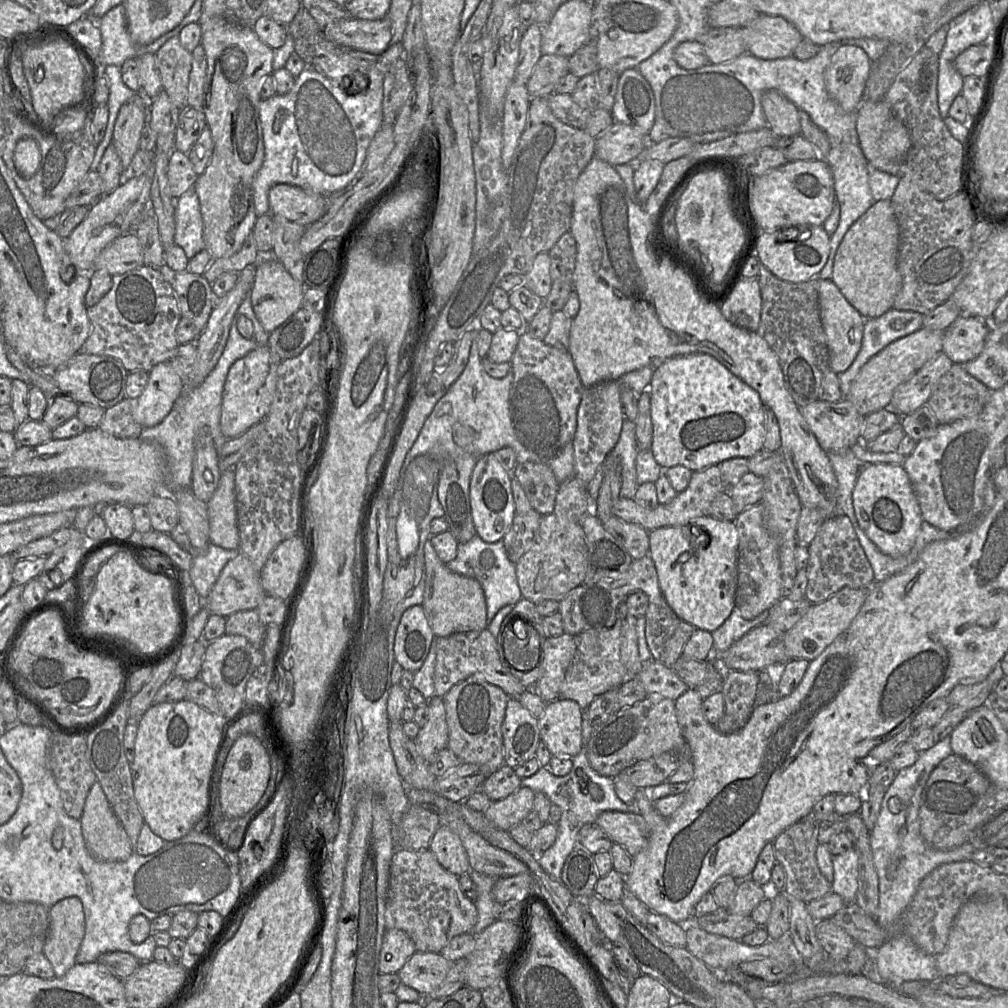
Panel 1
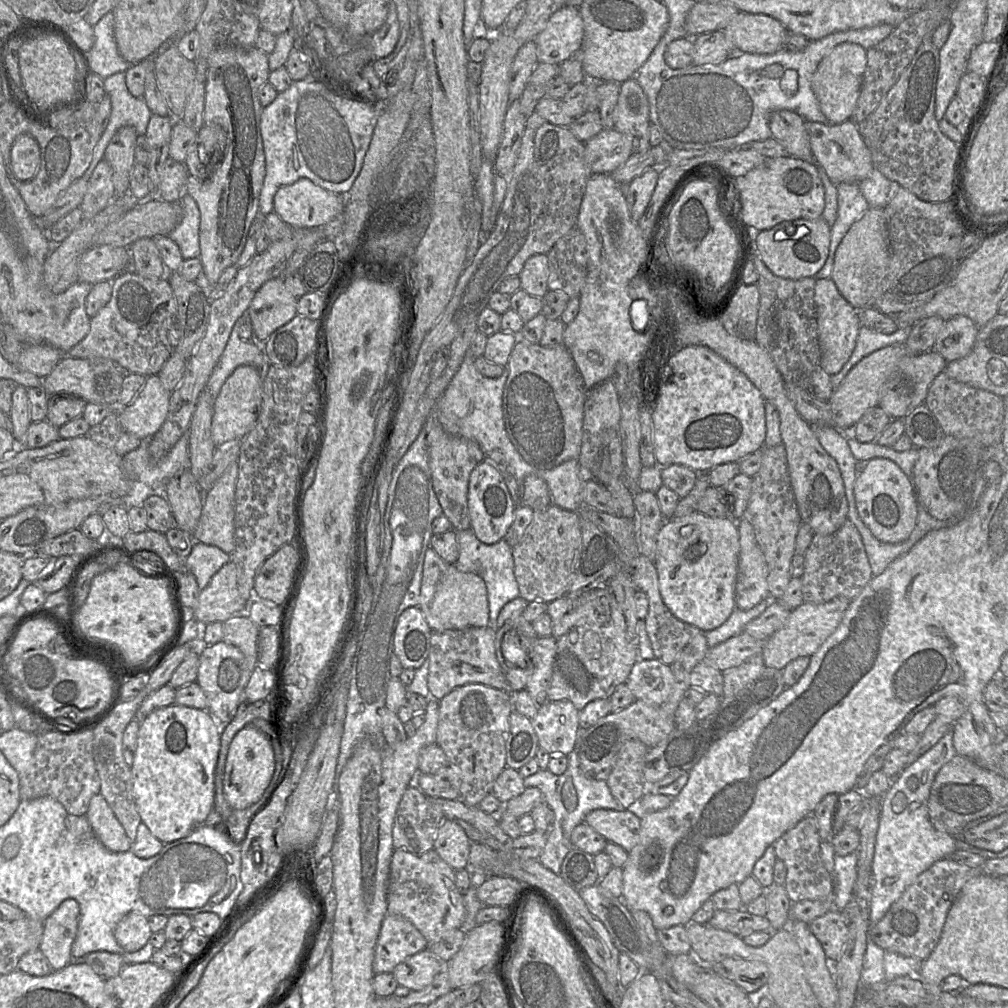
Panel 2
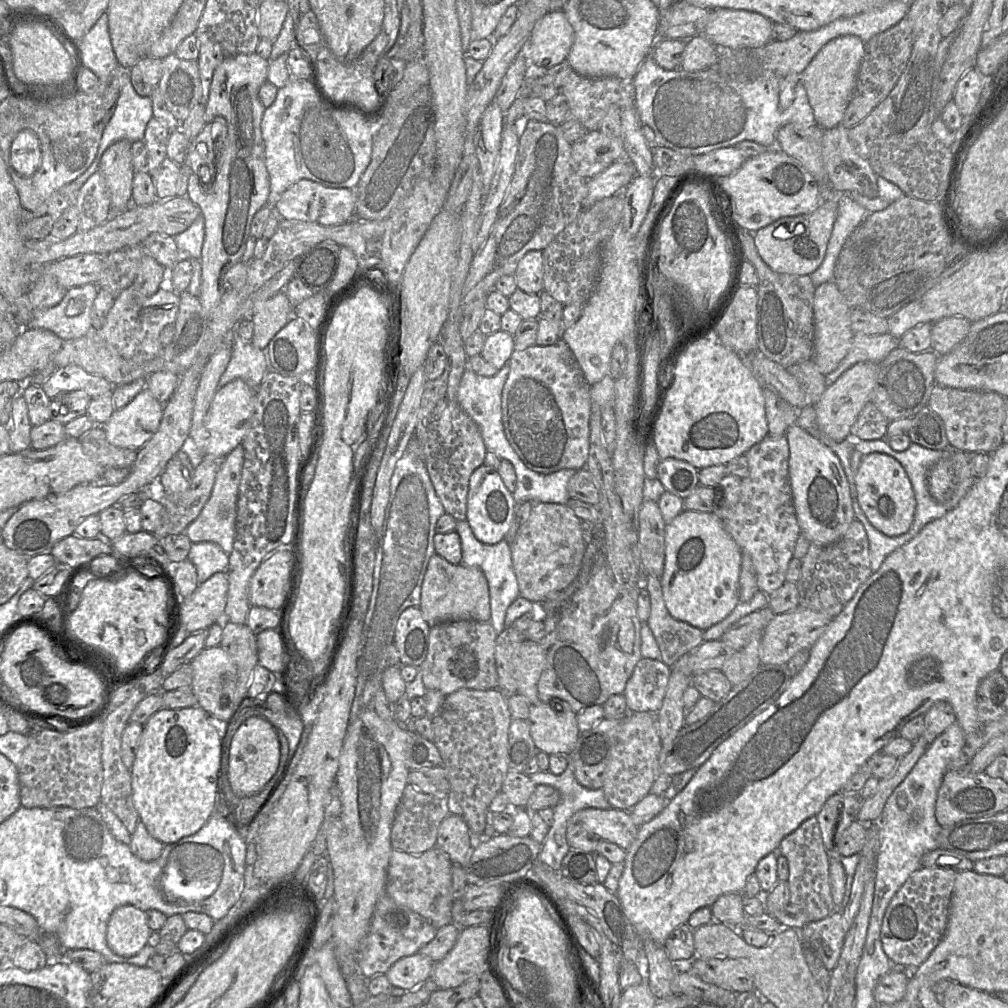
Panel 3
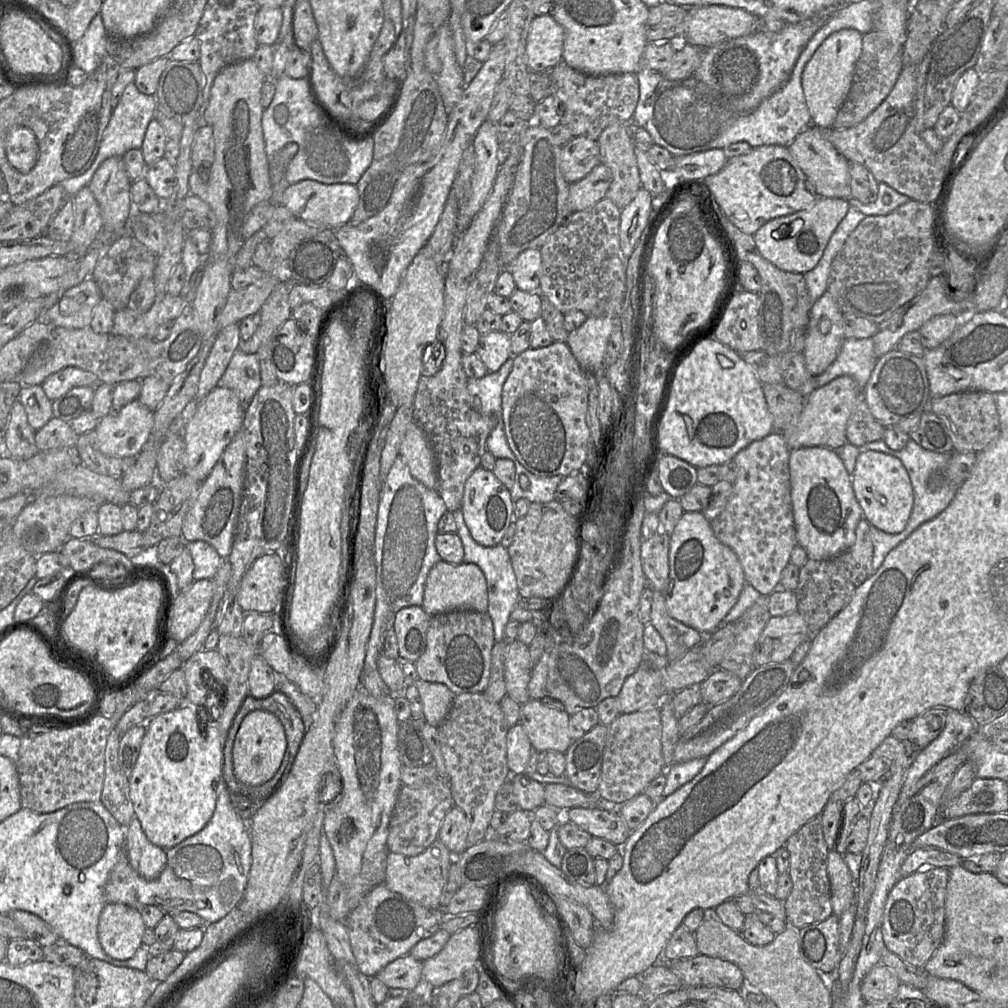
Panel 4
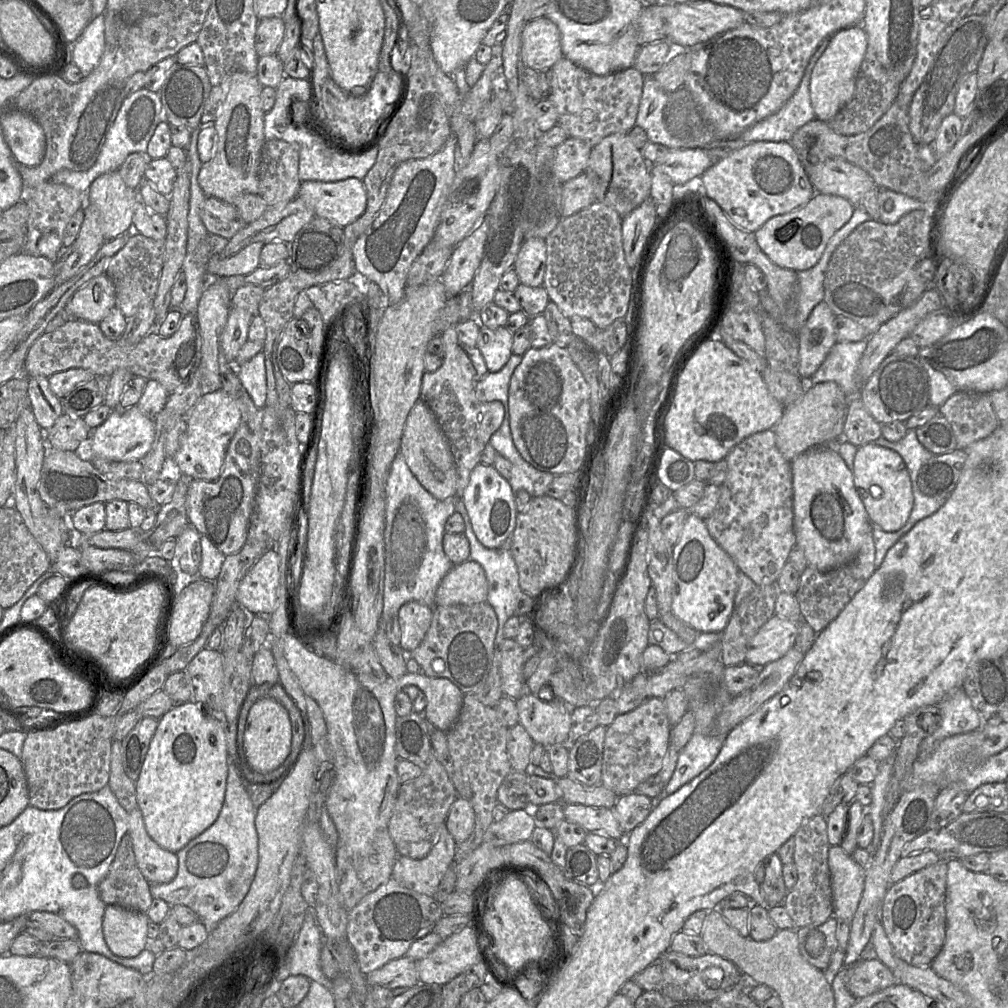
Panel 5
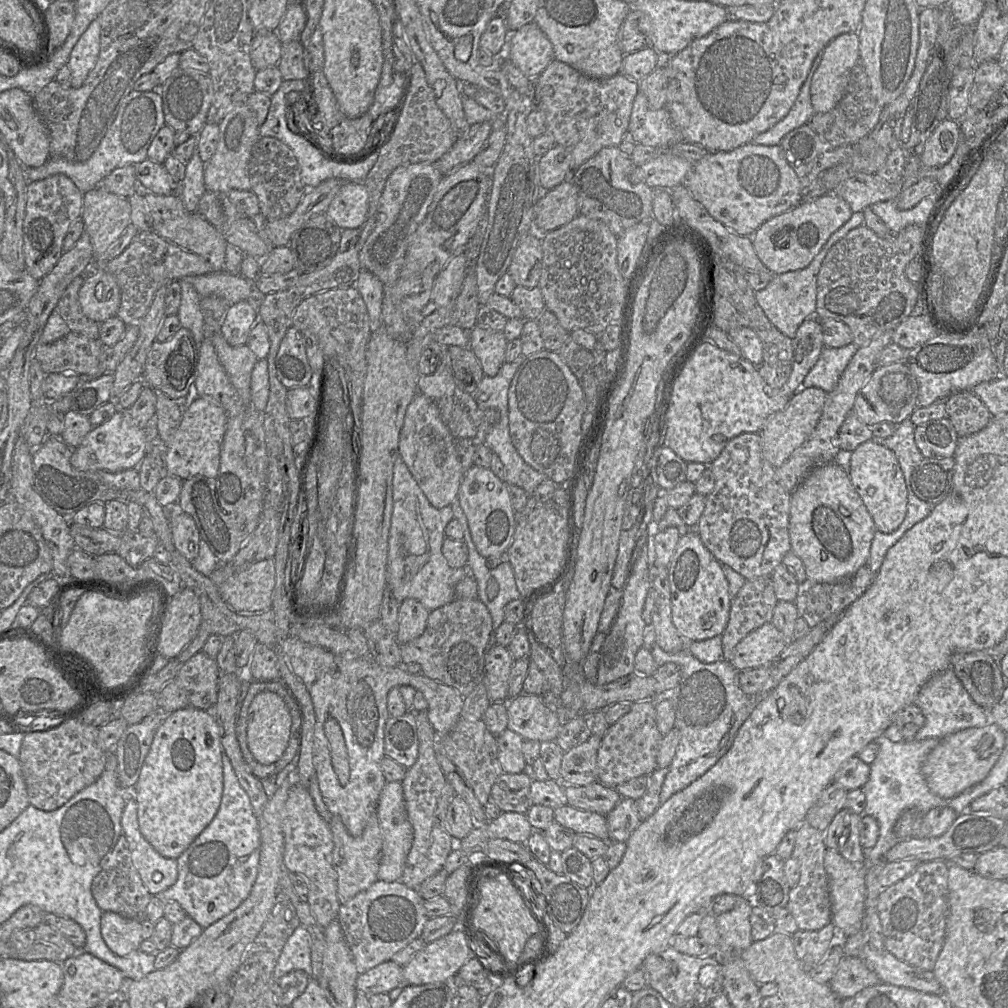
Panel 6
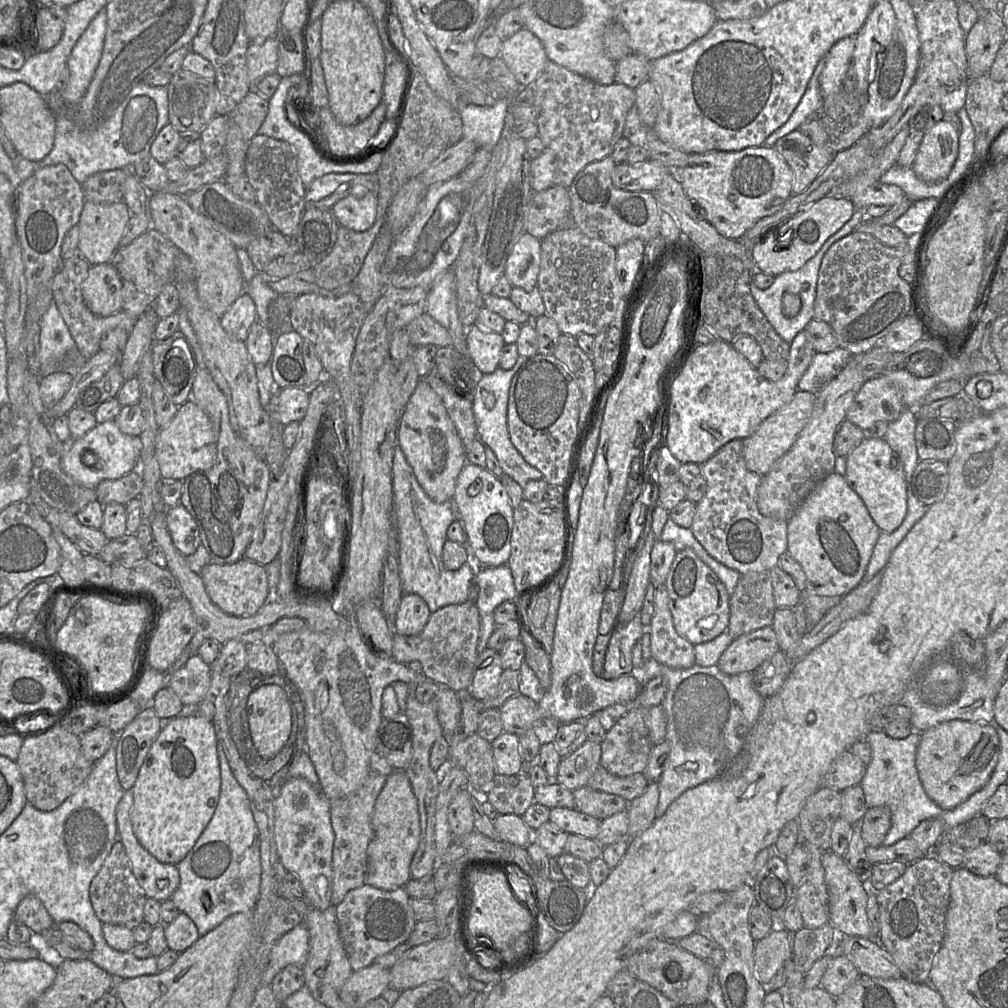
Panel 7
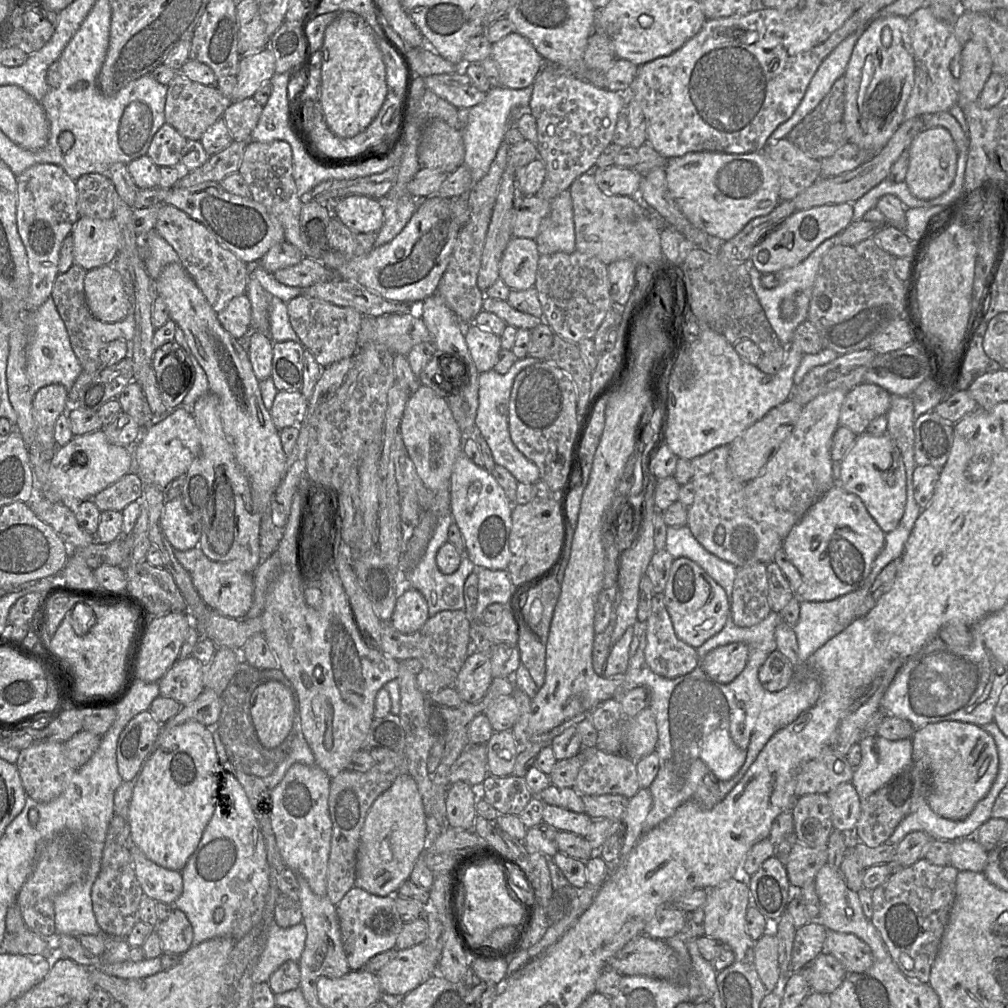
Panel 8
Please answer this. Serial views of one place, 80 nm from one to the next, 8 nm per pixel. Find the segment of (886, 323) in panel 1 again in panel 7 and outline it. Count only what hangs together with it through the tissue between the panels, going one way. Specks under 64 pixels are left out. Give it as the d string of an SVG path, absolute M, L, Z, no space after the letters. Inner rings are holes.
M840 347L826 353L815 353L798 383L798 390L818 393L840 373L852 356L851 352Z

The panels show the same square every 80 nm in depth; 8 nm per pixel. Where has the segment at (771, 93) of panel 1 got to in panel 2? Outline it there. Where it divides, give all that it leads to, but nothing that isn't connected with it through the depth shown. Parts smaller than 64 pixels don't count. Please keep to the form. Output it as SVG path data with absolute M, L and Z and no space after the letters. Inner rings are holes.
M790 110L773 111L769 117L769 128L775 138L788 152L789 156L812 160L809 135L805 120Z

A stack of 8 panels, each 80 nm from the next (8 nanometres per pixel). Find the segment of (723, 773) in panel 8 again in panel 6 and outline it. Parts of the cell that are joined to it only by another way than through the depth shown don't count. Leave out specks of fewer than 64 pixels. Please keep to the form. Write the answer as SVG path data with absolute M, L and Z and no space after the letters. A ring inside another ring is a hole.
M651 624L645 628L643 645L651 651L658 667L673 662L681 670L680 682L667 695L675 711L674 727L679 731L680 741L664 779L660 793L661 805L706 773L731 748L738 730L753 711L756 702L754 697L740 688L740 671L722 659L721 635L688 642L687 649L668 653L656 644Z

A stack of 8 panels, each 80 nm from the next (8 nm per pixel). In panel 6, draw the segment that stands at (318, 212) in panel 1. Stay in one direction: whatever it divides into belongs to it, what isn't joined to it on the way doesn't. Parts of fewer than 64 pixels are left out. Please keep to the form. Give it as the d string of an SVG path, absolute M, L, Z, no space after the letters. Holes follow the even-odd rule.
M363 182L343 183L325 214L342 230L358 228L367 219L369 195Z

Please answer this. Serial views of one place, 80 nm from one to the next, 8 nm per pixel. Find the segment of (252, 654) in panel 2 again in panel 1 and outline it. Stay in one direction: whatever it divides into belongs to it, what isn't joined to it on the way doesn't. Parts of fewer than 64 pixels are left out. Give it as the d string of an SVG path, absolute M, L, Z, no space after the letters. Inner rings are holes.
M256 610L238 611L226 618L225 633L241 635L245 637L254 647L261 648L267 625L265 625Z

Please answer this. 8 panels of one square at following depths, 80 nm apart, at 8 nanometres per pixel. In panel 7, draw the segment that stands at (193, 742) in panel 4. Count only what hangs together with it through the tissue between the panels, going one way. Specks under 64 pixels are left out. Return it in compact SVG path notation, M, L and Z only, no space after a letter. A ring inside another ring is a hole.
M178 715L164 721L150 747L132 787L133 805L130 818L139 843L158 861L177 865L193 848L216 810L220 789L220 764L217 737L211 721L199 715Z

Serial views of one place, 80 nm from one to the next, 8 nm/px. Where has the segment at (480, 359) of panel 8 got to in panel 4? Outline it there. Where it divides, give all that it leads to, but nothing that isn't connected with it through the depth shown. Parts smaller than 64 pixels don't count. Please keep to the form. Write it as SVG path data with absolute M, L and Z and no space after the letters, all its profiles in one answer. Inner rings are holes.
M499 330L482 334L475 352L486 365L489 373L496 372L512 355L511 335Z

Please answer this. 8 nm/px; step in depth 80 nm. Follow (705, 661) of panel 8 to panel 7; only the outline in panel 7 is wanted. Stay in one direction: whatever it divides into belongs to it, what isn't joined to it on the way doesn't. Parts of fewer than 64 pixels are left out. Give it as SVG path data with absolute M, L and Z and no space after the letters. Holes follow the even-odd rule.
M767 626L734 639L717 665L727 675L753 672L778 651L780 647L776 634L772 626Z

